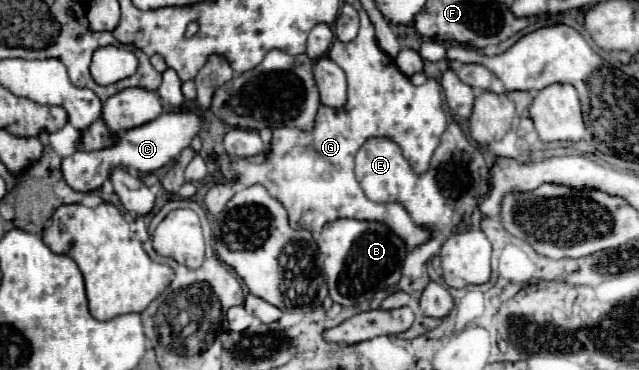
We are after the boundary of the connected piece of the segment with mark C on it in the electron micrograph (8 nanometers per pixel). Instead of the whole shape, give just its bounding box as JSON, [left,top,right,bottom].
[62,111,200,193]

